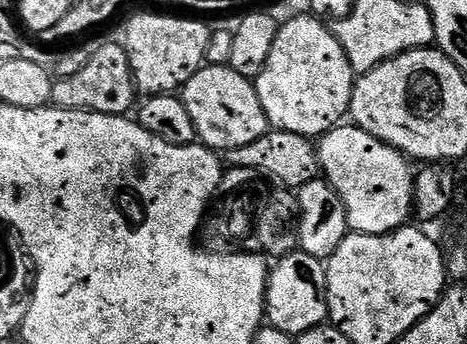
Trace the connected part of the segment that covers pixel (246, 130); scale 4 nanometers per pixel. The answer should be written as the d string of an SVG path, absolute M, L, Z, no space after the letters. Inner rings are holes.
M205 65L181 88L181 98L193 125L198 142L220 153L230 153L257 141L269 130L267 114L255 92L254 82L229 65Z

